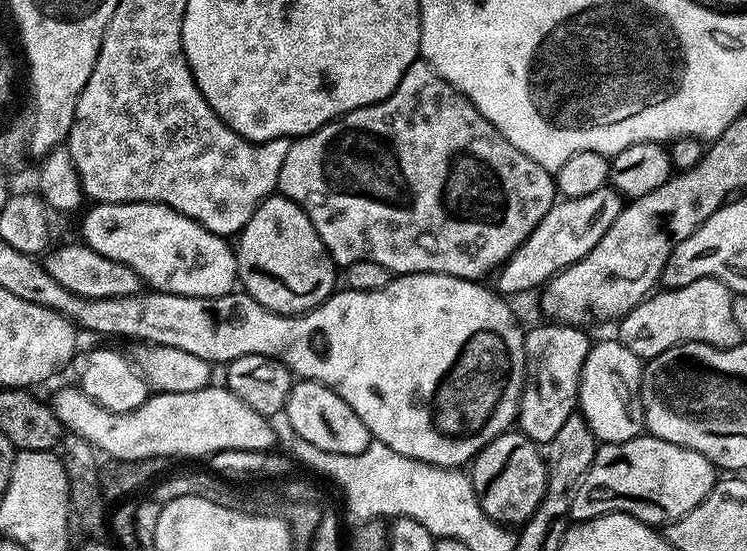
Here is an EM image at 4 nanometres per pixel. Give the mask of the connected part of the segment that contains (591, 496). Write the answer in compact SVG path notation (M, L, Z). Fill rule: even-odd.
M641 434L617 444L601 443L596 449L596 457L590 470L584 475L584 480L576 489L576 497L572 499L571 519L579 522L592 519L594 513L625 512L638 518L643 524L660 526L660 523L663 525L694 510L694 506L701 504L710 494L717 479L718 469L702 454L684 448L681 444L659 440L655 434Z

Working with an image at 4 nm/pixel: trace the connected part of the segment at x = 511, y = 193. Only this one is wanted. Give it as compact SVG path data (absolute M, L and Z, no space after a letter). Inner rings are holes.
M417 62L406 70L396 89L385 100L369 104L367 108L355 108L353 112L344 113L339 120L323 124L311 136L293 139L293 146L282 156L278 188L288 195L285 197L289 201L299 204L307 212L308 221L316 227L316 233L320 235L333 265L347 266L363 260L373 260L392 274L427 272L444 278L455 278L460 282L473 282L472 280L486 275L487 272L495 273L505 260L516 253L524 239L536 229L536 223L548 213L547 203L531 204L528 201L528 168L530 169L528 156L510 146L500 129L495 128L468 101L467 96L457 92L431 64Z

